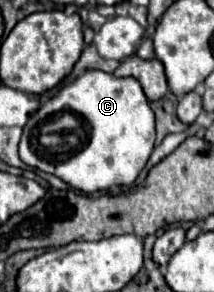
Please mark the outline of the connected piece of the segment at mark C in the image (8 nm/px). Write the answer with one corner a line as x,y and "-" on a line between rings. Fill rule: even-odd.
88,70
60,88
30,116
20,140
20,160
90,194
108,190
110,186
132,184
152,154
154,138
154,112
148,106
140,82
136,78
118,78
102,70
-
64,112
74,116
74,130
82,130
82,142
66,154
54,154
40,144
38,136
56,132
56,128
62,126
58,120
62,120

